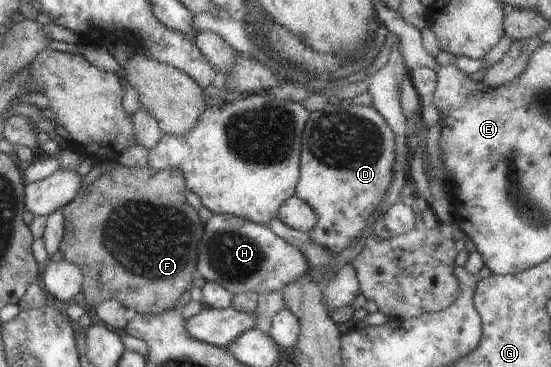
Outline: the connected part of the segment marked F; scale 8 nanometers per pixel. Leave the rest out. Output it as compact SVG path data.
M118 163L106 174L86 188L81 188L76 198L69 202L63 209L65 215L65 232L59 251L63 253L66 262L81 268L84 275L82 285L83 296L89 306L97 306L104 300L116 299L129 309L131 314L135 313L161 313L174 308L183 294L194 287L194 282L199 278L196 267L198 264L198 243L204 234L204 224L198 216L197 210L190 206L186 198L187 188L185 185L184 172L180 169L169 168L161 171L151 169L148 165L143 167L126 168Z

